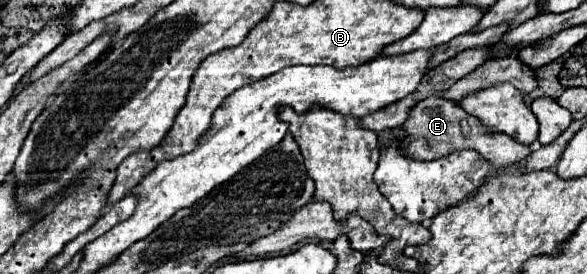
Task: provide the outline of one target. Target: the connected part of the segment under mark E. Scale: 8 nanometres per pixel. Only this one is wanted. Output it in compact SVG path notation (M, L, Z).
M431 96L431 98L425 98L423 102L419 102L411 110L411 116L403 124L403 128L409 132L403 142L405 152L409 156L421 158L421 160L429 160L429 152L435 158L441 158L445 154L449 154L451 150L469 148L469 150L477 150L483 158L487 158L487 162L493 168L491 172L499 172L511 164L525 160L531 154L529 146L521 146L521 142L513 142L513 138L509 138L509 136L489 134L489 130L485 130L485 126L477 124L477 118L467 114L457 102L441 98L441 96Z

